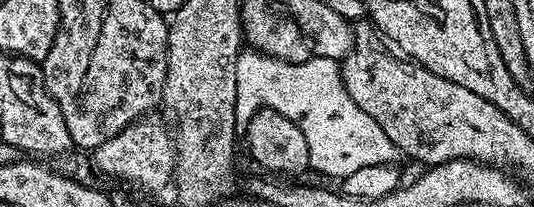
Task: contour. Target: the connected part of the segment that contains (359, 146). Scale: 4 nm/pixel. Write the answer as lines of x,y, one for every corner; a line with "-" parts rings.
256,49
242,50
237,58
238,120
249,120
261,107
275,109
299,125
307,141
310,168
321,175
330,175
334,181
346,179
351,173
371,165
392,164
393,158
398,158
397,146
379,129
379,121
367,117
367,113
351,101
336,59
289,63
262,55

